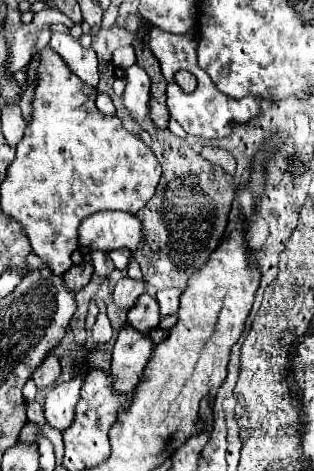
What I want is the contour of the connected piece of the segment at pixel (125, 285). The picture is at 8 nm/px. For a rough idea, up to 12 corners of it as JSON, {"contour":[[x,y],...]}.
{"contour":[[123,277],[115,283],[113,301],[131,309],[145,291],[143,279]]}

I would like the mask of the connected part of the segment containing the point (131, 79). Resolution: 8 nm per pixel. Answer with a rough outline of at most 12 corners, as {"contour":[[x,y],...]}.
{"contour":[[139,65],[125,71],[123,105],[133,121],[149,115],[149,75]]}

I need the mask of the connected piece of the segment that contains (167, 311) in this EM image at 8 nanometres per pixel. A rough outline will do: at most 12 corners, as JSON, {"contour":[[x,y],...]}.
{"contour":[[179,289],[157,291],[161,317],[179,311]]}

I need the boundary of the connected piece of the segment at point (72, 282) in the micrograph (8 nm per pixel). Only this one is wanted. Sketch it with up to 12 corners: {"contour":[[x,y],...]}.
{"contour":[[89,261],[63,275],[67,289],[79,291],[89,283],[93,265]]}

